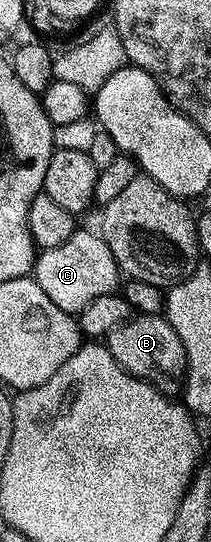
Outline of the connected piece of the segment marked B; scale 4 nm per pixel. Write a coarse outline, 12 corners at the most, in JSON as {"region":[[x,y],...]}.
{"region":[[163,315],[107,333],[114,362],[159,392],[179,393],[182,340]]}

